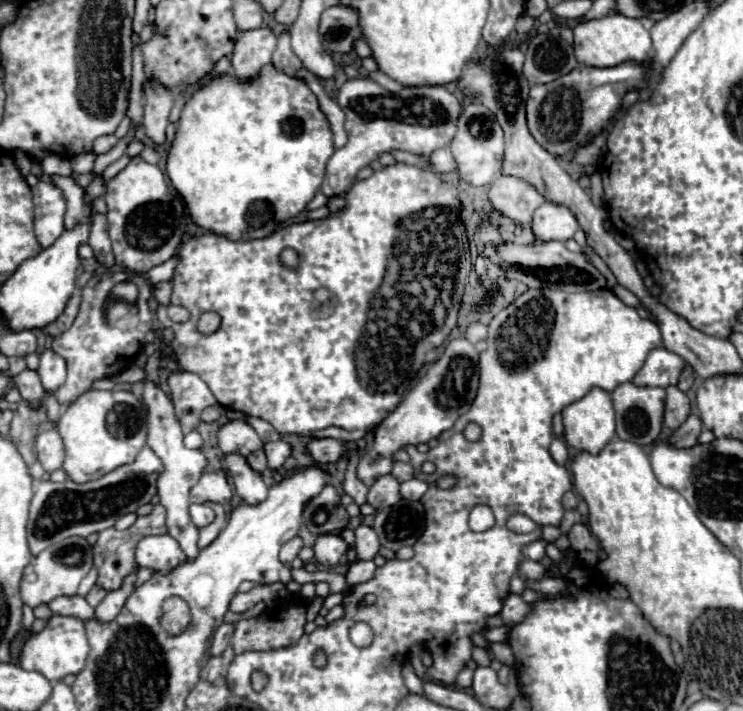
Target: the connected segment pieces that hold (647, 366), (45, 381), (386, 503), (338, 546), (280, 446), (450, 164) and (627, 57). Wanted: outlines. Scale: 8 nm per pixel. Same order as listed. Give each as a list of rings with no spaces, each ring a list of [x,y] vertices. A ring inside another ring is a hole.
[[[660,347],[648,355],[648,361],[644,363],[644,369],[636,373],[634,383],[636,385],[656,385],[656,387],[678,385],[684,367],[686,367],[686,361],[680,355]]]
[[[44,349],[40,353],[40,367],[38,367],[42,385],[48,393],[54,393],[66,379],[66,361],[54,353],[52,349]]]
[[[382,475],[376,479],[376,483],[370,487],[368,493],[368,503],[374,505],[376,509],[392,507],[400,501],[400,481],[394,479],[392,475]]]
[[[328,533],[324,537],[318,537],[314,545],[314,557],[318,563],[334,567],[340,563],[340,557],[346,555],[350,545],[338,535],[338,533]]]
[[[286,441],[268,443],[268,445],[264,445],[264,449],[268,453],[268,465],[270,465],[270,469],[280,469],[284,465],[284,461],[292,453],[292,445],[286,443]]]
[[[448,147],[438,149],[436,153],[432,153],[430,155],[430,161],[436,165],[436,171],[438,173],[454,173],[458,169],[456,159],[454,159],[454,155],[452,155],[452,151]]]
[[[606,15],[604,19],[592,19],[574,27],[574,53],[582,65],[590,67],[616,67],[626,61],[644,63],[652,53],[652,37],[638,19]]]

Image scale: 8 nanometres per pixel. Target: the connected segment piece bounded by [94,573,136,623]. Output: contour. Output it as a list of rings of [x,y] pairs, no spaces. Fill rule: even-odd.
[[[136,573],[128,575],[128,577],[124,579],[124,585],[122,585],[118,591],[112,591],[112,593],[108,593],[108,595],[104,597],[104,601],[96,607],[96,615],[94,615],[94,619],[96,619],[98,623],[110,623],[110,621],[116,619],[116,615],[120,613],[124,601],[126,601],[126,599],[130,597],[130,593],[134,591],[134,581],[136,581]]]

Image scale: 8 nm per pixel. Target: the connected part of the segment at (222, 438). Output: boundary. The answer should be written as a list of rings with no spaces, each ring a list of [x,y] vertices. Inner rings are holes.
[[[228,421],[218,431],[218,445],[224,453],[250,455],[262,447],[262,439],[248,421]]]

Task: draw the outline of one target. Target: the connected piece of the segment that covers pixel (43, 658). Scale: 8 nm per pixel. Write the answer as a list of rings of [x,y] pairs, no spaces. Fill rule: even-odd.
[[[54,615],[50,617],[48,625],[40,633],[32,635],[22,647],[20,667],[26,671],[40,671],[46,679],[58,681],[68,673],[74,673],[74,675],[80,673],[80,669],[84,669],[86,655],[88,655],[88,641],[84,633],[84,623],[76,617]]]

